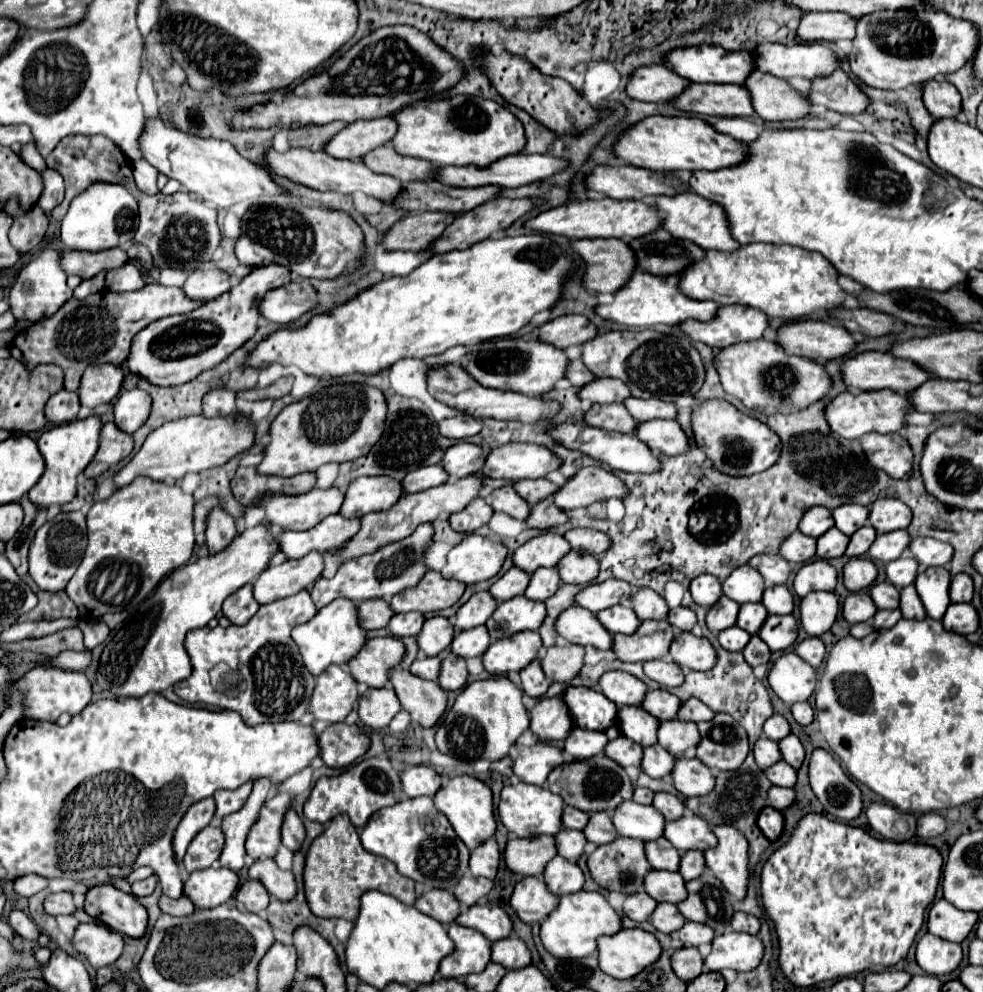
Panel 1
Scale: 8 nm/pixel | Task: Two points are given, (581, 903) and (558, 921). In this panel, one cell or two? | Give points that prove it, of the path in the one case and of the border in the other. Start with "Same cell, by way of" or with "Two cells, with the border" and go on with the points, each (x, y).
Same cell, by way of (585, 912)

